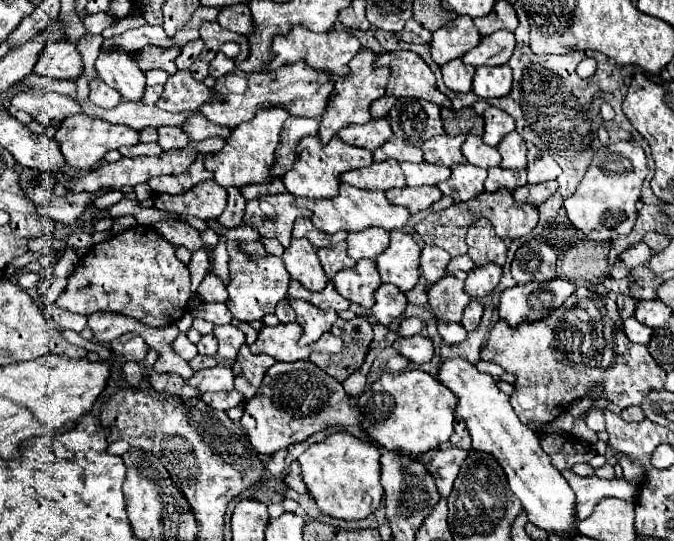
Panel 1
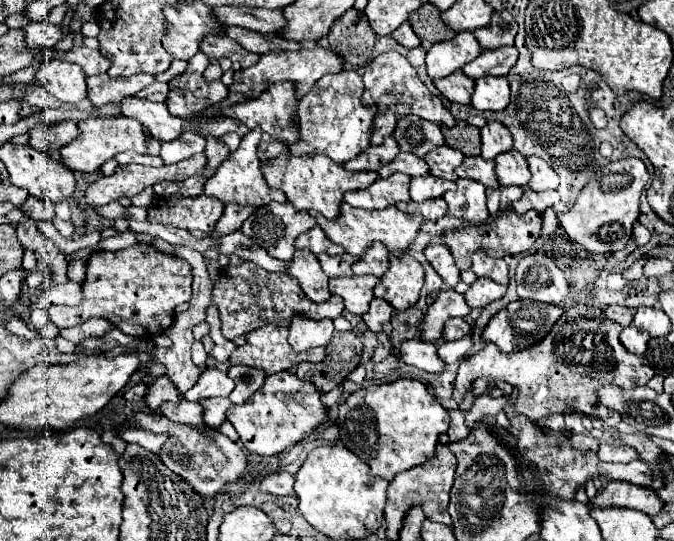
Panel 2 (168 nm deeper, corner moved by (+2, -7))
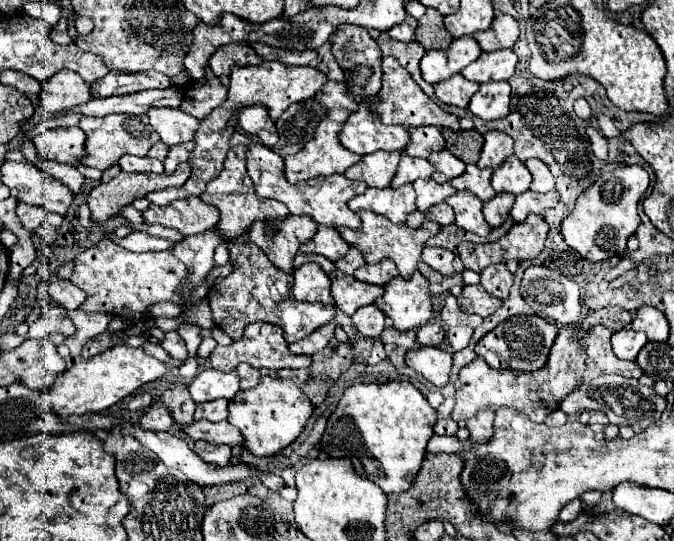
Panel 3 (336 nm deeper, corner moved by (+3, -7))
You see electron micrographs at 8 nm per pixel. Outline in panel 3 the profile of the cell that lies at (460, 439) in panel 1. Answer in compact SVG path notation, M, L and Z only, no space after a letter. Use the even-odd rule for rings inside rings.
M446 398L444 404L440 408L436 408L438 420L434 424L434 432L436 434L444 434L444 436L454 436L458 432L458 424L450 418L450 412L454 408L454 398Z

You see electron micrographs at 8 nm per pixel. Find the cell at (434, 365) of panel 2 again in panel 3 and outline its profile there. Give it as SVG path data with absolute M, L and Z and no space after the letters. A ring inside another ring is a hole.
M420 346L418 350L408 352L406 364L414 368L418 374L422 374L428 382L442 388L448 384L450 370L452 370L452 354L434 348L434 346Z

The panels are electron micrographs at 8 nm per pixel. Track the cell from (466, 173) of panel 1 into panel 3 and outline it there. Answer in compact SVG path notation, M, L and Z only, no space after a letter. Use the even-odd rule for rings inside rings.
M456 192L446 200L456 212L456 226L478 236L488 236L490 228L482 216L482 202L476 196L468 196L468 192Z

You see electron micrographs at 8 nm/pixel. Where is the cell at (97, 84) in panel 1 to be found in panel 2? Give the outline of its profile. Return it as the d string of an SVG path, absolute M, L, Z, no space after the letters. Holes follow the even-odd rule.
M97 74L87 78L87 98L95 106L105 106L113 102L121 102L125 96L133 96L151 84L153 78L145 74L137 74L131 78L111 78L109 74Z

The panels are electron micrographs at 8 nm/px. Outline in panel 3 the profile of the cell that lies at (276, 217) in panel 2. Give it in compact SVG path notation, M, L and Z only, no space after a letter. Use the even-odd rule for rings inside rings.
M288 216L284 224L254 224L248 238L268 256L268 260L282 272L292 272L292 260L300 244L316 234L318 224L306 216Z

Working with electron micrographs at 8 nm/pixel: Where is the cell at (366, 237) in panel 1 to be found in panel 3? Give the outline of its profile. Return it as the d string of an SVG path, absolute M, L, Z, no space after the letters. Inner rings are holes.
M382 260L380 264L374 264L374 266L366 264L366 266L362 266L354 272L356 280L372 282L372 284L378 284L378 286L388 284L396 276L398 276L398 268L396 268L396 264L392 264L392 260Z

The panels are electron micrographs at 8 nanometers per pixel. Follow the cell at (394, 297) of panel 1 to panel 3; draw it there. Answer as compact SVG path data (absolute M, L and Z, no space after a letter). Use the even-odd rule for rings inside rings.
M374 304L372 306L364 306L360 308L354 316L352 316L352 322L354 326L358 328L358 332L362 336L368 336L368 338L378 338L386 326L386 316L384 312L380 312Z

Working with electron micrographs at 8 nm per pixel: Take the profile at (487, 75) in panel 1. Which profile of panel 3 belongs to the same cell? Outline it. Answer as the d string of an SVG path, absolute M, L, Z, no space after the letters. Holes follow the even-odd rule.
M484 82L472 96L468 110L482 120L500 120L510 110L510 84L508 82Z

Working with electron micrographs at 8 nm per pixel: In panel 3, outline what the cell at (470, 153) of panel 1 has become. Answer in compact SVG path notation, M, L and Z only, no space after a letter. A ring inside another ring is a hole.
M474 164L466 166L466 172L462 176L458 176L456 180L452 180L450 184L456 190L464 190L470 192L474 196L478 196L482 202L488 202L496 196L494 188L490 186L490 178L492 178L492 168L478 168Z

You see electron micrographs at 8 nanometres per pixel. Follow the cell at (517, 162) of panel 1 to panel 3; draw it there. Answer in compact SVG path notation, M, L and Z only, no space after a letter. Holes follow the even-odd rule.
M510 156L500 168L494 170L492 176L492 188L498 194L510 192L518 196L530 188L530 182L532 182L532 174L524 166L524 162L520 162L516 156Z

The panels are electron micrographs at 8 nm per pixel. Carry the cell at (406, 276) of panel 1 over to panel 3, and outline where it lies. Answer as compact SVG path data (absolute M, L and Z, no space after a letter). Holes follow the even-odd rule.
M416 270L412 280L398 276L384 286L384 294L376 300L376 306L392 320L396 330L420 328L434 318L428 280Z

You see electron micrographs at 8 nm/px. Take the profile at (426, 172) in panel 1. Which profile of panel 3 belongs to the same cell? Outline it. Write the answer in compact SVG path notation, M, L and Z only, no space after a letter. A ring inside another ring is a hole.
M432 178L428 180L416 180L414 182L414 190L416 190L416 204L418 210L426 212L430 206L446 200L448 196L452 196L456 190L446 182L446 184L438 184Z

